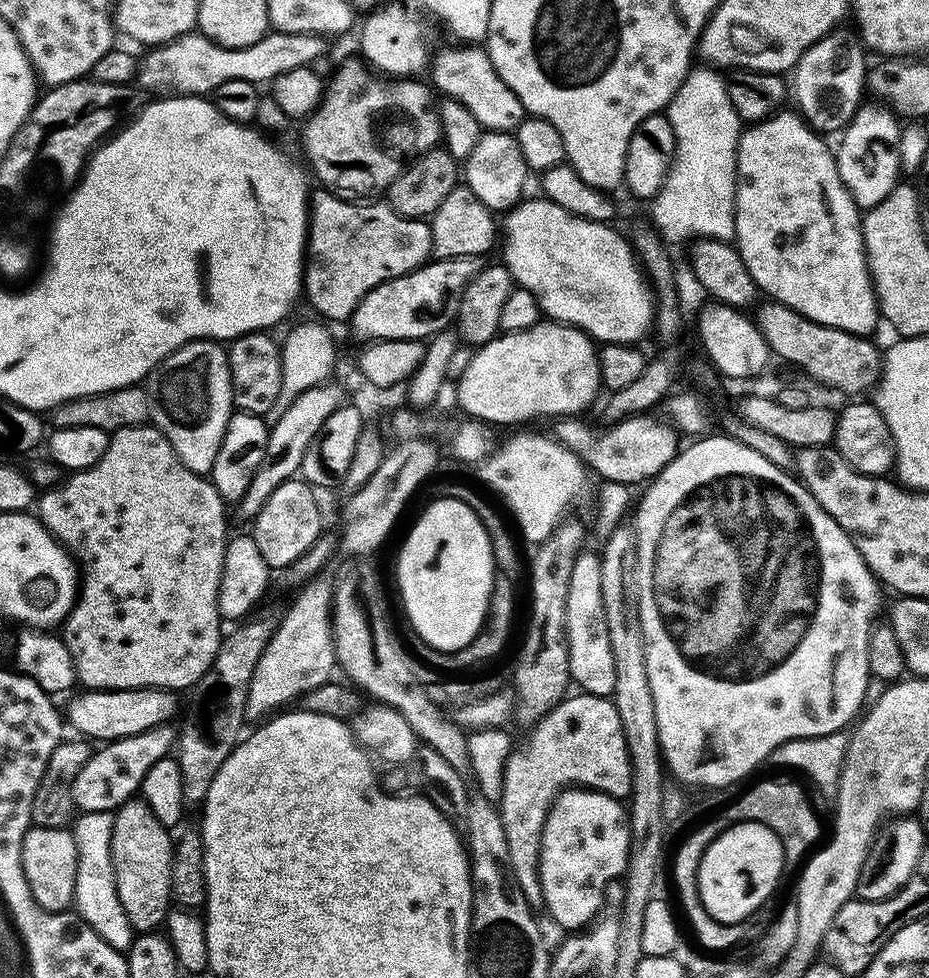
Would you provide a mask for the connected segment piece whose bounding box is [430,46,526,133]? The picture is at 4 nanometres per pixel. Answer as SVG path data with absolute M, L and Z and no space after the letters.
M452 46L449 52L435 53L430 64L431 83L441 88L443 95L449 100L456 100L470 110L480 123L481 129L489 132L515 133L516 127L526 118L522 102L518 102L518 94L502 82L498 70L494 70L494 62L490 62L487 51L480 46Z

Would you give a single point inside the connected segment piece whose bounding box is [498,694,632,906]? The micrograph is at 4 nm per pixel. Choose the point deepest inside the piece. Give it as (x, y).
(580, 740)

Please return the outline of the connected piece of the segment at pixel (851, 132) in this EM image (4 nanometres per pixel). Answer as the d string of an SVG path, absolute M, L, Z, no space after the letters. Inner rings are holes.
M861 106L839 137L840 145L834 148L838 174L861 210L878 206L878 202L885 200L898 187L896 179L900 176L901 121L887 107L878 107Z

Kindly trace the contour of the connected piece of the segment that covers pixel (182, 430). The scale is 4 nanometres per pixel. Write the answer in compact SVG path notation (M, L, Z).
M214 340L190 341L148 373L146 391L151 423L174 446L186 467L208 476L234 411L225 345Z

